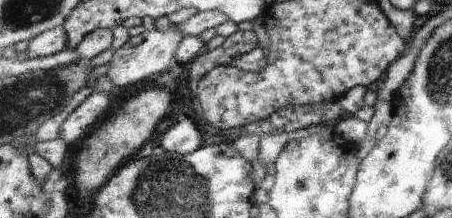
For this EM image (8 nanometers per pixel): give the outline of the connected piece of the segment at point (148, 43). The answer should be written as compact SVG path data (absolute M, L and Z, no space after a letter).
M171 25L165 31L144 31L136 37L131 37L122 47L114 51L114 56L108 63L109 69L106 72L112 85L120 89L129 84L139 83L139 81L153 79L160 73L170 71L173 67L179 45L183 42L184 35L177 26Z

